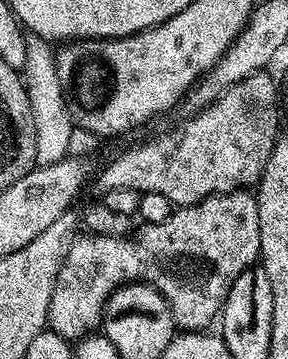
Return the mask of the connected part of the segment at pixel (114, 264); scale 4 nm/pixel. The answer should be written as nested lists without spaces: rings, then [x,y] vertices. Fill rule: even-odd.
[[[250,190],[208,195],[198,204],[175,207],[162,224],[142,224],[128,236],[85,235],[75,239],[60,266],[48,313],[49,331],[71,342],[91,335],[101,325],[108,298],[122,285],[135,282],[150,284],[164,297],[179,329],[187,332],[209,329],[209,324],[219,319],[228,290],[232,290],[232,282],[259,259],[261,250],[257,198]]]

